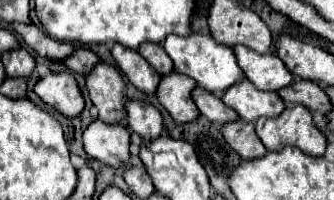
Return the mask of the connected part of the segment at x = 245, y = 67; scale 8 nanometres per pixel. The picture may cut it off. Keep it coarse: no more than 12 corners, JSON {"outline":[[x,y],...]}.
{"outline":[[243,45],[233,53],[245,77],[261,91],[293,81],[275,53]]}

